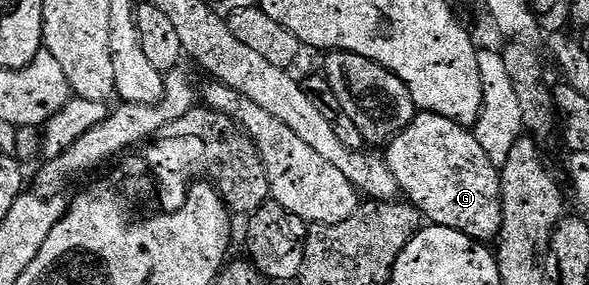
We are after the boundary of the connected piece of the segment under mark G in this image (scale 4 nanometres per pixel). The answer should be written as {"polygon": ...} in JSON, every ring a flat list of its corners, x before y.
{"polygon":[[420,113,408,126,387,140,387,147,390,173,394,173,394,181,398,181,403,198,413,203,429,224,449,227,481,241,492,241,499,236,502,229,500,172,497,164,486,157,486,149,478,145,475,134,465,124,455,123,441,115]]}

